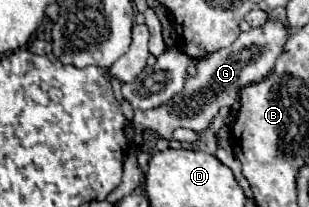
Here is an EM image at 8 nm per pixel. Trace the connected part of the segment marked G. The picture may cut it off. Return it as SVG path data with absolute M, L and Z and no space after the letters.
M282 21L266 23L262 27L240 33L238 39L230 47L224 47L200 59L196 65L196 75L186 77L184 89L176 93L168 103L148 111L136 111L134 127L140 131L152 131L156 137L166 141L172 139L172 133L178 127L186 127L198 133L206 131L220 107L232 107L238 101L242 87L262 81L272 71L276 57L282 53L286 37L288 37L288 29Z

